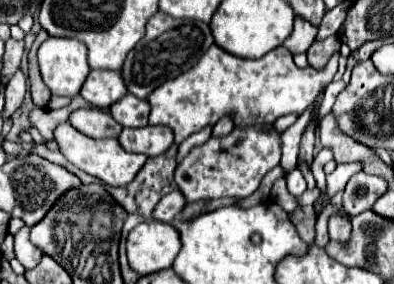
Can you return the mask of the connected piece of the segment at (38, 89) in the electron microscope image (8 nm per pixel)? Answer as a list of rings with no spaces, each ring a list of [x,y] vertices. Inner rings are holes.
[[[44,29],[38,31],[32,47],[30,47],[30,53],[28,53],[28,79],[30,79],[30,93],[32,93],[32,101],[34,105],[38,107],[46,107],[48,99],[50,99],[50,93],[48,93],[48,87],[44,85],[42,77],[40,77],[40,69],[38,69],[38,61],[36,61],[36,51],[38,47],[46,41],[48,33],[44,33]]]

